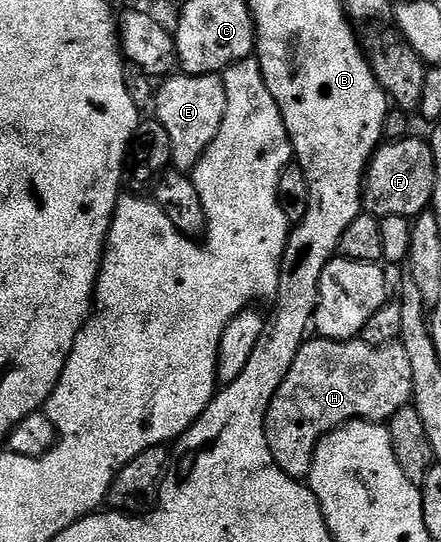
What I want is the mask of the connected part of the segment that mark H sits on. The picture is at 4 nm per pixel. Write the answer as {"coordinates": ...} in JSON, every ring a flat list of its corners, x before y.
{"coordinates":[[361,338,353,340,314,339,308,339,303,343,297,358,293,358,293,366,289,370,289,374,285,374,285,382,281,382,281,390,277,390,265,418,265,438,269,442,269,450,273,450,273,462,277,462,277,466,281,466,281,470,285,470,285,474,289,474,289,478,300,482,306,481,310,477,315,447,321,443,324,436,328,436,330,432,337,430,343,424,348,424,351,420,390,422,393,414,397,414,397,410,408,407,412,403,411,395,413,394,413,370,409,367,409,354,405,354,402,344,396,342,385,346,369,346]]}

